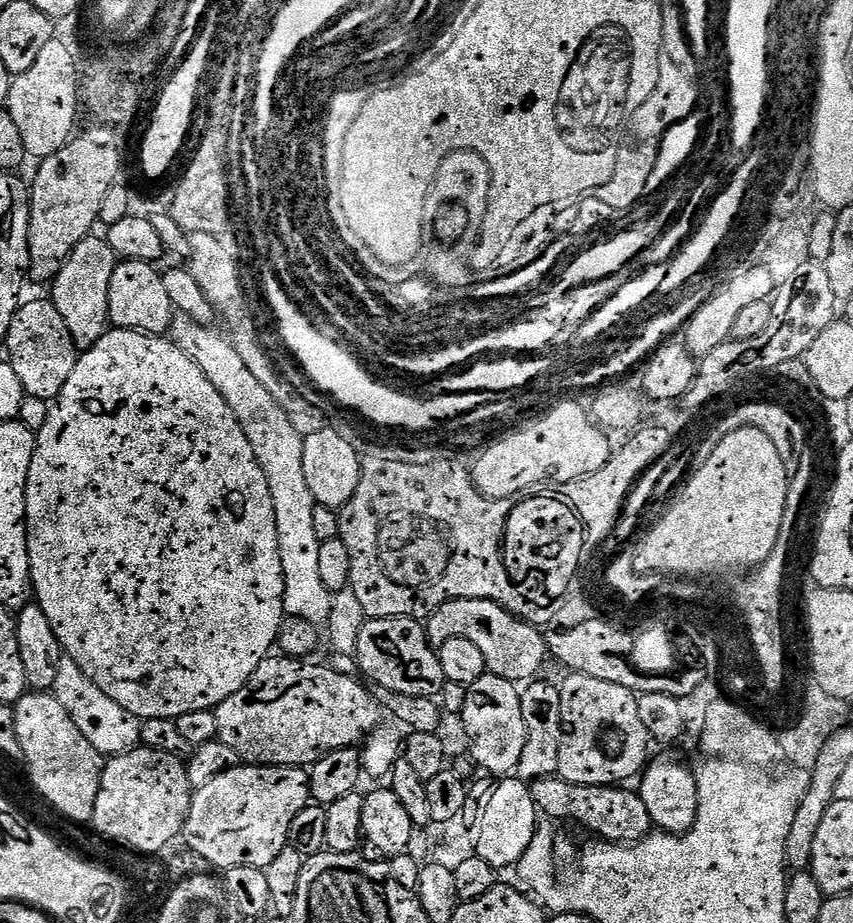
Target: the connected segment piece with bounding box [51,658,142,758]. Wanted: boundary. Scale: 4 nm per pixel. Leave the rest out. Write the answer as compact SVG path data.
M65 658L60 661L58 678L51 691L58 698L58 702L62 702L66 714L74 718L74 726L82 730L82 738L86 738L86 742L90 742L90 746L94 746L94 750L98 750L101 757L120 756L124 752L131 752L140 744L142 721L130 714L130 710L118 706L118 702L114 702L110 694L103 692L72 660Z

